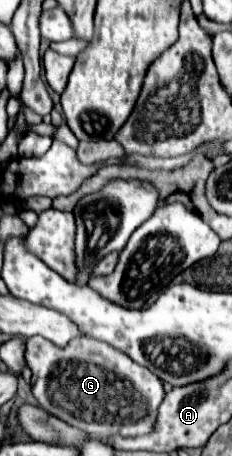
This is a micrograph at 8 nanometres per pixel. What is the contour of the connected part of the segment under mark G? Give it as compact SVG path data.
M40 336L28 338L26 342L26 362L32 370L32 394L38 400L40 408L58 420L98 438L108 438L114 434L120 436L140 436L152 432L154 416L158 412L160 402L164 400L162 380L154 376L148 368L132 362L126 354L116 352L110 344L94 340L94 338L78 338L66 344L64 348L50 344L50 340L42 340Z

